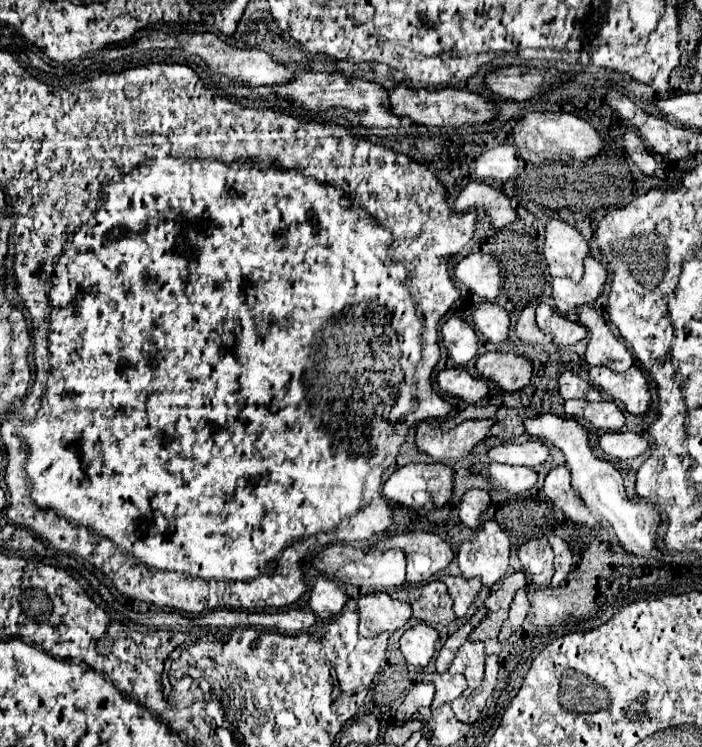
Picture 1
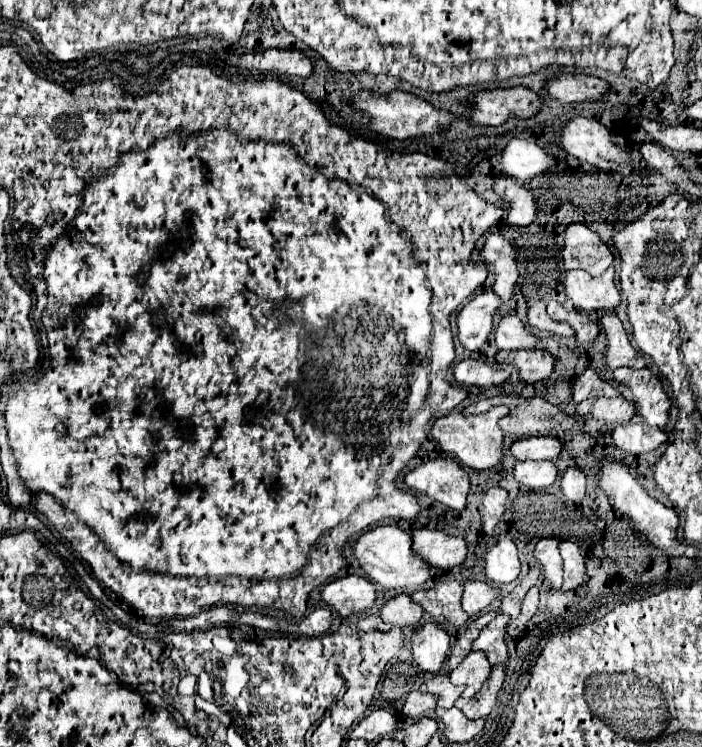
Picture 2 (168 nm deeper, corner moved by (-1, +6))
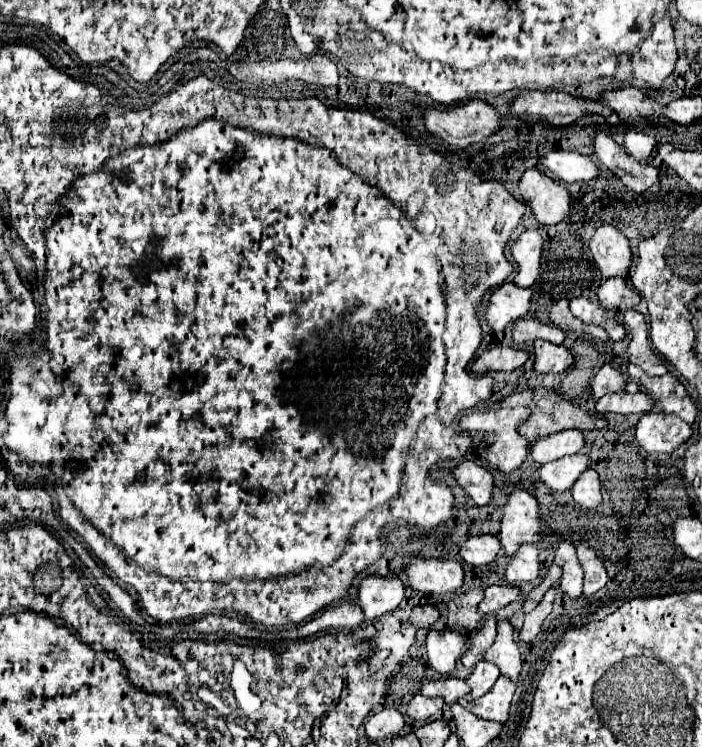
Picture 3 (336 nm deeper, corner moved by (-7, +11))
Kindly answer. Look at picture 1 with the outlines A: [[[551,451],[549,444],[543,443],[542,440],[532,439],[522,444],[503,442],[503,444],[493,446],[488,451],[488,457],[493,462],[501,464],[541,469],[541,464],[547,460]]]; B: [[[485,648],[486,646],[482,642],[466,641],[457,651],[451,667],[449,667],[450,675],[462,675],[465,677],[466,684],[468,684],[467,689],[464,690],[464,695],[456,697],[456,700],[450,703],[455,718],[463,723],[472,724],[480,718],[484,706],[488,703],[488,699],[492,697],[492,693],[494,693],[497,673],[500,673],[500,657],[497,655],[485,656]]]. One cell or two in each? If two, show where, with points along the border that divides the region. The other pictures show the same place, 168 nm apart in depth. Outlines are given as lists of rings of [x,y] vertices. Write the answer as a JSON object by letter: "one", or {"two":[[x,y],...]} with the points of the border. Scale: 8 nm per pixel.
{"A":"one","B":{"two":[[486,656],[482,680],[471,693],[466,696],[464,695]]}}

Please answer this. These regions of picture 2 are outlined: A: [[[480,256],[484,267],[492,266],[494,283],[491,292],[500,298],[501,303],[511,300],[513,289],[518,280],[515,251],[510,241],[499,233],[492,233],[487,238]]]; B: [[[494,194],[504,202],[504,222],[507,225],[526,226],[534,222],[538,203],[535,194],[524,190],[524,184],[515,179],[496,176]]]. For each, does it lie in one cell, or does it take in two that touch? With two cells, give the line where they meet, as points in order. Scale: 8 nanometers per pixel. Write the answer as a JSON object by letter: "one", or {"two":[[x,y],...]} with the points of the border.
{"A":"one","B":"one"}

